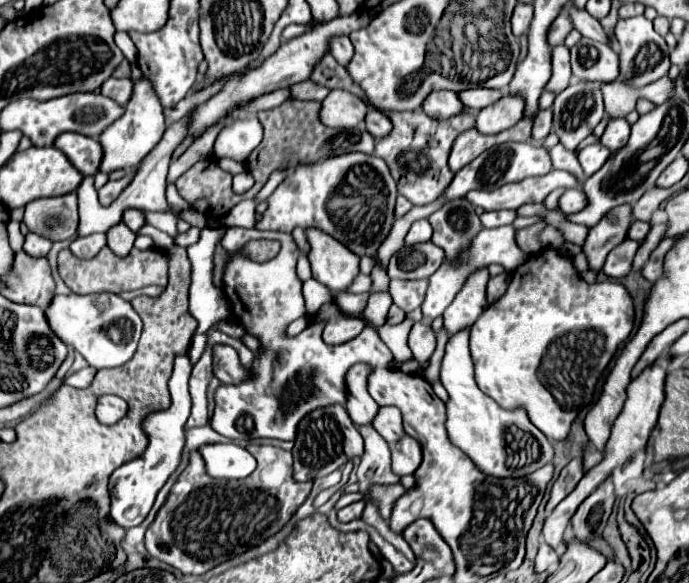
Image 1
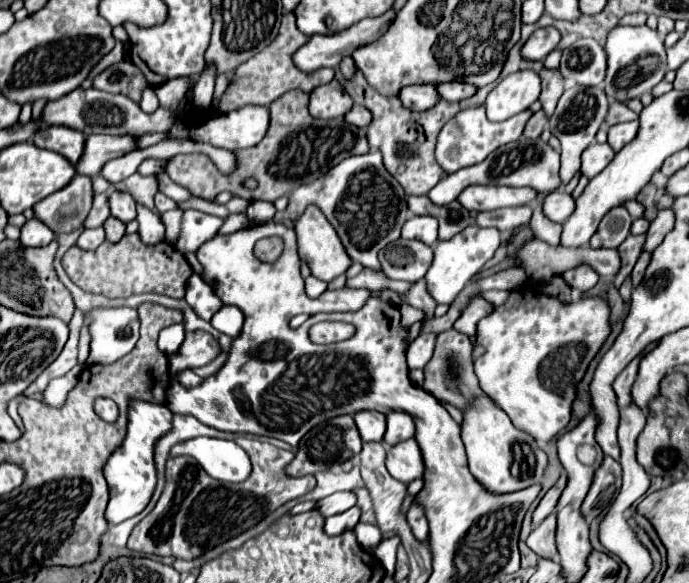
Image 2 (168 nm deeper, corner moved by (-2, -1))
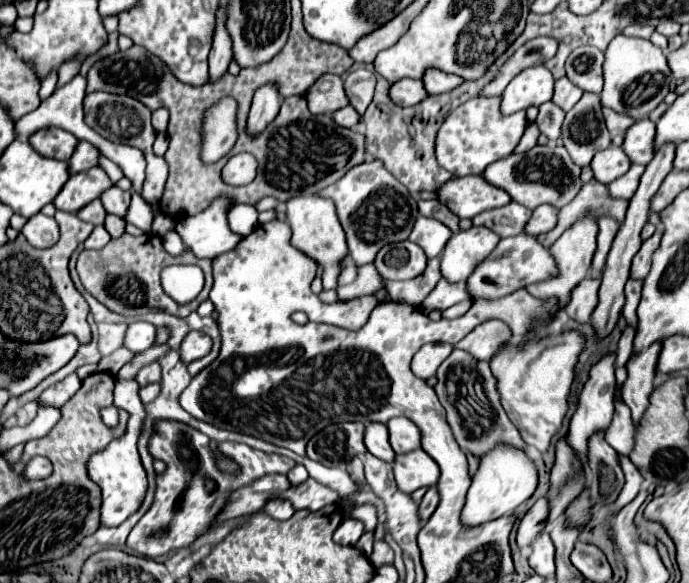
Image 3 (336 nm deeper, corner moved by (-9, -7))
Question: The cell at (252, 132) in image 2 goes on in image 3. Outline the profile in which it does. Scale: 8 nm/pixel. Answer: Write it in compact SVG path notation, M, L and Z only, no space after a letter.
M268 82L260 86L260 90L256 90L252 98L252 108L248 114L248 134L250 136L260 134L278 114L280 104L282 104L282 98L280 98L276 82Z

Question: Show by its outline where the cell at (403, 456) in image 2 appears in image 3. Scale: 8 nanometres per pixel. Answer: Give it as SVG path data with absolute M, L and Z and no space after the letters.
M418 448L396 456L394 476L398 490L412 494L418 488L428 488L438 482L438 466L422 448Z

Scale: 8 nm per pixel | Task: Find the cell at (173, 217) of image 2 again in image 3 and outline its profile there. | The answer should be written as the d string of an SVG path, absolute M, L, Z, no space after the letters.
M156 214L154 216L154 222L152 222L152 234L156 236L164 236L168 230L172 230L176 226L176 222L170 218L170 216L164 216L164 214Z

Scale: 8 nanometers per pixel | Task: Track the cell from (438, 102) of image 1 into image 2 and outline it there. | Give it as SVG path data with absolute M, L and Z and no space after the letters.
M433 84L407 86L401 90L399 98L401 98L403 106L413 112L425 112L425 110L433 108L433 104L437 104L437 100L441 100L441 96L437 96L437 86L433 86Z

